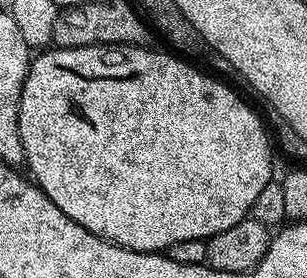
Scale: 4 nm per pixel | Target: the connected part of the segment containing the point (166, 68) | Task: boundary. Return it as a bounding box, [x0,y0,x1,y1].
[18,45,274,253]

